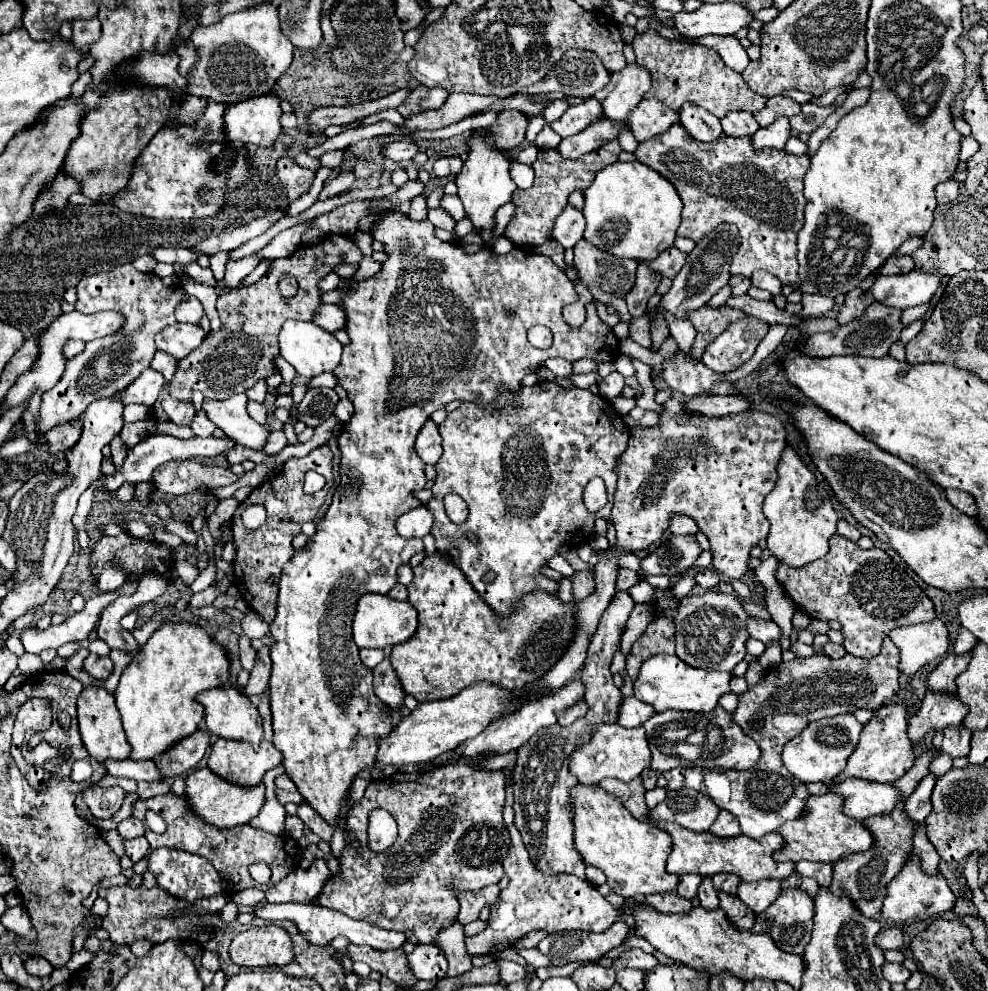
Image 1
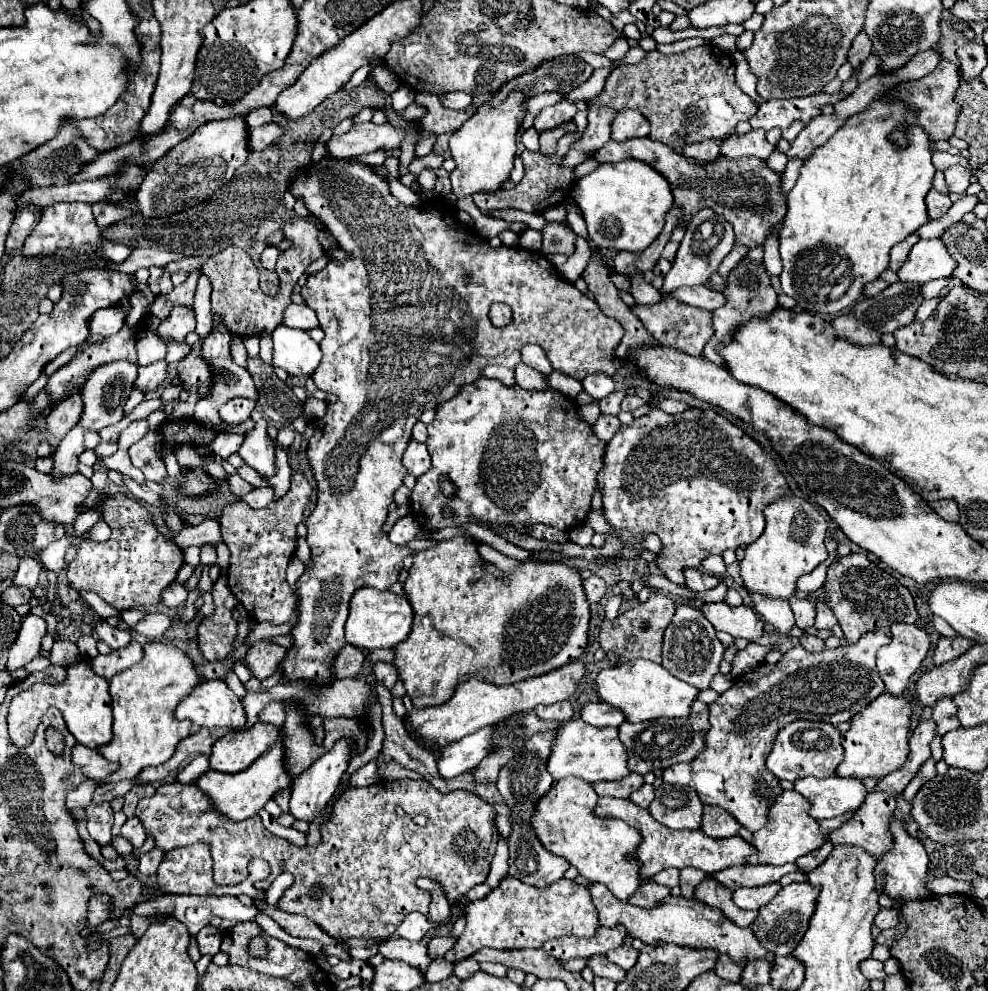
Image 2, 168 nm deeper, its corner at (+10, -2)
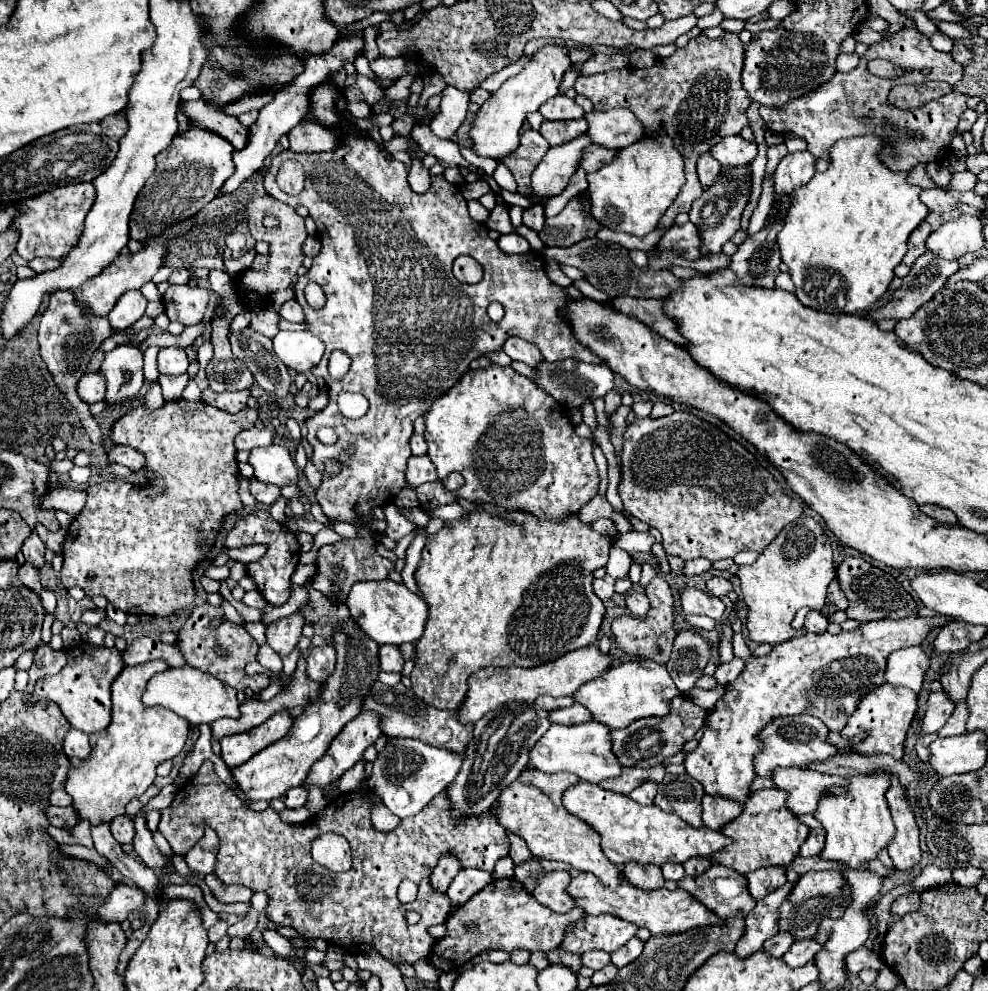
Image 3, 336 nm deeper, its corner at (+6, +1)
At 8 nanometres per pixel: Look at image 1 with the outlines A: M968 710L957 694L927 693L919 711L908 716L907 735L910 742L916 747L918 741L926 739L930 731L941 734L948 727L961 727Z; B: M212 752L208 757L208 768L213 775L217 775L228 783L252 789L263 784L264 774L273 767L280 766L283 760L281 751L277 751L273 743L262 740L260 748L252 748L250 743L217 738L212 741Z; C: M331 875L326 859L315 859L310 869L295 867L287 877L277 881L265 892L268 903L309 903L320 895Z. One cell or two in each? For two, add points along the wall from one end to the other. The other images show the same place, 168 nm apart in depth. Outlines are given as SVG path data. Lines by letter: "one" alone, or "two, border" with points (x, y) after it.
A: one
B: one
C: one

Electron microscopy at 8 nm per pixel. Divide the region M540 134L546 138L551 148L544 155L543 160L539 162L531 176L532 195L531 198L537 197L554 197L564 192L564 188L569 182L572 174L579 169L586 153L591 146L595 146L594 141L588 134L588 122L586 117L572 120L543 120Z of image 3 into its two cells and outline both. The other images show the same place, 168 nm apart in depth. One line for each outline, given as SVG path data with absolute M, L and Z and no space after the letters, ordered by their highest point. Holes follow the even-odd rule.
M586 117L572 120L543 120L539 130L551 147L570 142L586 131L588 131Z
M586 131L570 142L551 147L532 173L530 197L536 199L562 194L591 146L595 143Z

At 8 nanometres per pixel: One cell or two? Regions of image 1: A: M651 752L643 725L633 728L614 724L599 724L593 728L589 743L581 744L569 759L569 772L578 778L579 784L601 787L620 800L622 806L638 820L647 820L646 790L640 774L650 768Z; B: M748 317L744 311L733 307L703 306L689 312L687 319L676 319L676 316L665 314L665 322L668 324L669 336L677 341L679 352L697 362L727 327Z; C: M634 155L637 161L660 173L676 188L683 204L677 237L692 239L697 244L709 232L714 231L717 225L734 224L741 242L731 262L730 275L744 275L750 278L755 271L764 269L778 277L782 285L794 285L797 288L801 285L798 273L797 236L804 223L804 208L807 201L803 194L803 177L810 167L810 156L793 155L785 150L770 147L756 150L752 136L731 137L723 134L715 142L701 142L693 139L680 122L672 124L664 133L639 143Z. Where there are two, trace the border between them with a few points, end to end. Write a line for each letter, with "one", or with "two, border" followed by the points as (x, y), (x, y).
A: two, border (640, 776), (631, 780), (608, 777), (604, 778), (598, 785)
B: two, border (686, 320), (691, 323), (695, 331), (690, 353), (697, 360)
C: one

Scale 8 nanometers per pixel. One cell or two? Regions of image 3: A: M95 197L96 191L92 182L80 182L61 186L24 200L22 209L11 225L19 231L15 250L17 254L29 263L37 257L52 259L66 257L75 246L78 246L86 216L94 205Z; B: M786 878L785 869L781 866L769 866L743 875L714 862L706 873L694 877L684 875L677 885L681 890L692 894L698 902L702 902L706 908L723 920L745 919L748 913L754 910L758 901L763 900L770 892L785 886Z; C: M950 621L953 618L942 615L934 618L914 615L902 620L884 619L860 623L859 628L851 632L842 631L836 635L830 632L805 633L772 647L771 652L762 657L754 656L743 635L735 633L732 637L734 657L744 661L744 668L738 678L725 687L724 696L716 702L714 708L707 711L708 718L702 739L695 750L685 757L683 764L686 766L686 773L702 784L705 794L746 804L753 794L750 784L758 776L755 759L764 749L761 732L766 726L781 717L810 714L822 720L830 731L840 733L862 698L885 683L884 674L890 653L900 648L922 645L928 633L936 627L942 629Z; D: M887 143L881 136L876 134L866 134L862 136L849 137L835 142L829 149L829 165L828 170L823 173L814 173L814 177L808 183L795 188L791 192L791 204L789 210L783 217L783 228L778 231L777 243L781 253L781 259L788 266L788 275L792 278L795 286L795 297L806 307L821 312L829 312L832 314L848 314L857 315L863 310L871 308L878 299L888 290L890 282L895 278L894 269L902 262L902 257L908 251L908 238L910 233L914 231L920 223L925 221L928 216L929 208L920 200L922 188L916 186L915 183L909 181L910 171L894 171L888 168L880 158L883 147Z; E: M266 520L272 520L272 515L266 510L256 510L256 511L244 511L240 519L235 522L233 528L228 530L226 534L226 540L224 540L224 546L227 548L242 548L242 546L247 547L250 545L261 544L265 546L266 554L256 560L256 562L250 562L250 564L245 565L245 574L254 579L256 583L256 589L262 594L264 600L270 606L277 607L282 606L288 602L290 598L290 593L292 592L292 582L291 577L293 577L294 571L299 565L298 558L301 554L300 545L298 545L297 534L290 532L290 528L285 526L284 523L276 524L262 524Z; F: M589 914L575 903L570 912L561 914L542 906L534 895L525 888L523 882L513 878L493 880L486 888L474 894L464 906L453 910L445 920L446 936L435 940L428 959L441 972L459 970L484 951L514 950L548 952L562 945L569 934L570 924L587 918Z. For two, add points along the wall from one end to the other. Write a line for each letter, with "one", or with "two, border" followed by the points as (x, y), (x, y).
A: one
B: two, border (745, 875), (746, 889), (756, 902)
C: one
D: one
E: one
F: one

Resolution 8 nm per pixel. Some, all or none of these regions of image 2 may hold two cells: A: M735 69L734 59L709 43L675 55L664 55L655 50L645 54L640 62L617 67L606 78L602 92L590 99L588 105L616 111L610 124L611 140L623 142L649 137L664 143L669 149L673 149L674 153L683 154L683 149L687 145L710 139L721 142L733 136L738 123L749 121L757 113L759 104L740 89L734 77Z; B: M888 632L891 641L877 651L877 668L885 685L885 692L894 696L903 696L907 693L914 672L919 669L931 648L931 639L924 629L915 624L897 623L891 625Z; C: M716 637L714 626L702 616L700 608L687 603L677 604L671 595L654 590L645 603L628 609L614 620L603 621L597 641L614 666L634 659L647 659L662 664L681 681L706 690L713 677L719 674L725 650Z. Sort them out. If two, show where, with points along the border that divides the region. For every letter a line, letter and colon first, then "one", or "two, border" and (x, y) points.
A: two, border (616, 112), (620, 109), (636, 108), (649, 124), (647, 136)
B: one
C: two, border (677, 604), (663, 632), (660, 650), (661, 663)

